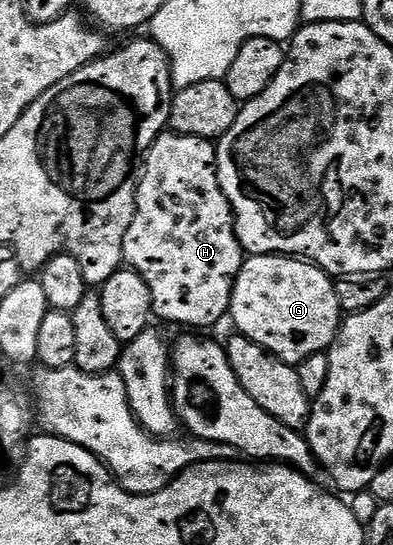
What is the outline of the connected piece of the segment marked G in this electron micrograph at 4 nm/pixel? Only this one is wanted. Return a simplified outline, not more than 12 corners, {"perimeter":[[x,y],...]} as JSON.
{"perimeter":[[254,254],[237,274],[236,333],[296,368],[343,312],[321,267]]}

